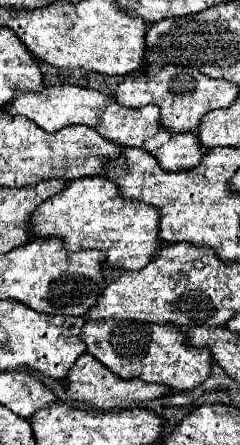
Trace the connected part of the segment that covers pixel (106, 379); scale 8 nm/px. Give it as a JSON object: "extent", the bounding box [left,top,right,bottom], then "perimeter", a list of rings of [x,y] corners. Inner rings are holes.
{"extent":[66,353,170,409],"perimeter":[[[84,353],[82,357],[78,357],[78,361],[70,369],[66,381],[68,381],[68,387],[66,387],[68,397],[78,399],[78,401],[88,401],[96,409],[126,409],[126,407],[134,407],[134,405],[144,403],[144,401],[152,401],[152,399],[164,397],[170,391],[166,385],[154,385],[154,383],[150,385],[150,383],[144,383],[142,379],[114,377],[114,373],[110,369],[106,369],[90,353]]]}

